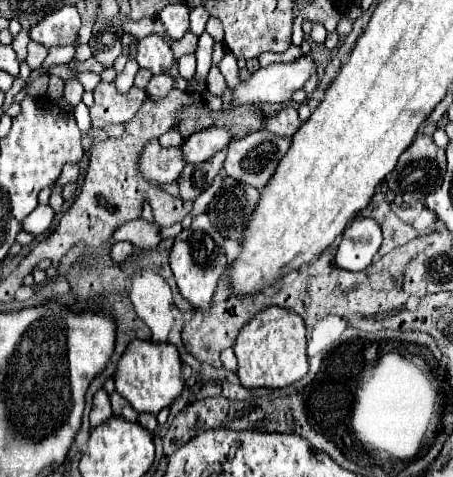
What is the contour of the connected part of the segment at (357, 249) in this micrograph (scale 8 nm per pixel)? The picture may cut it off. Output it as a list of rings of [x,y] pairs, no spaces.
[[[355,219],[345,231],[335,263],[347,271],[363,271],[381,247],[381,227],[373,219]]]

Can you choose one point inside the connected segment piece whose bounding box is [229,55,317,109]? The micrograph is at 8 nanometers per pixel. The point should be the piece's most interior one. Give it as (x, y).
(275, 84)

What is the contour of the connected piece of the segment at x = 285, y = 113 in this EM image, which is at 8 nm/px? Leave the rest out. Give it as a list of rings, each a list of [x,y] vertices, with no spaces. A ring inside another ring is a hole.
[[[285,107],[277,115],[273,115],[265,121],[265,129],[283,137],[283,139],[291,139],[299,127],[301,127],[301,121],[293,107]]]

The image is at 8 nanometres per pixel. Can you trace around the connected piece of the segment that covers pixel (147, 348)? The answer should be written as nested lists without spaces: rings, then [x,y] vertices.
[[[135,339],[125,355],[119,359],[115,373],[115,389],[121,393],[137,413],[157,415],[161,409],[171,407],[171,403],[183,393],[185,379],[181,375],[181,359],[177,347],[171,343],[151,343]]]

